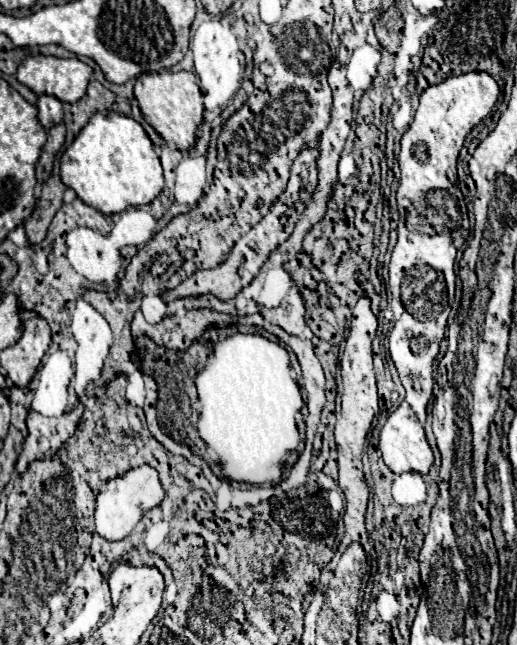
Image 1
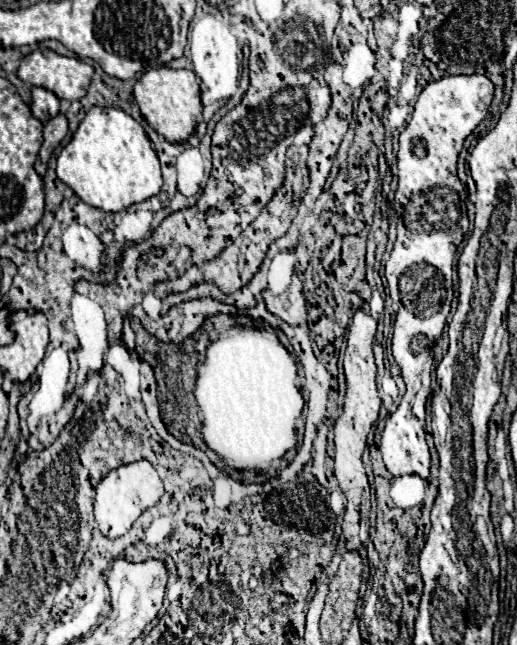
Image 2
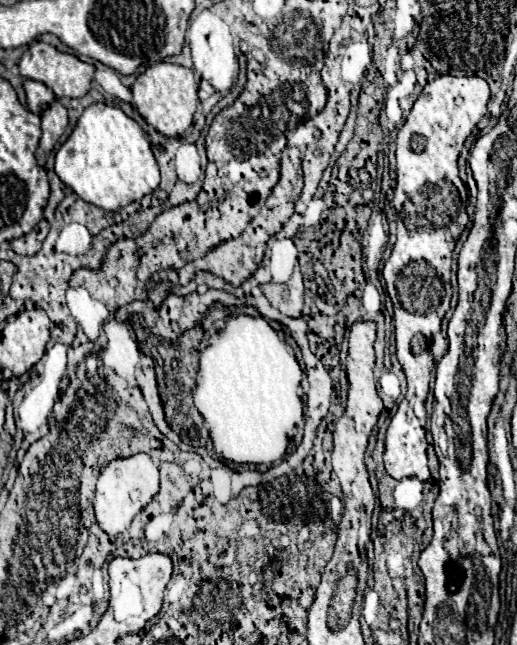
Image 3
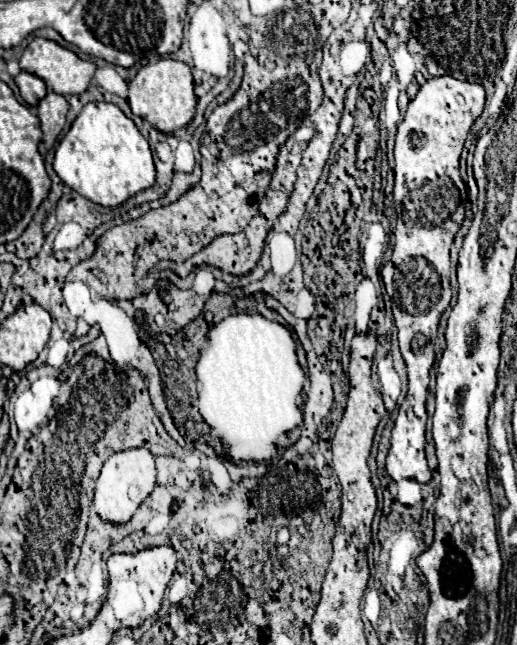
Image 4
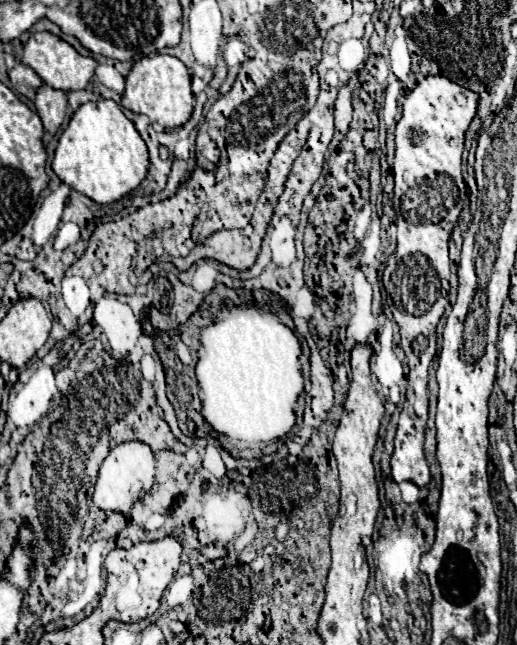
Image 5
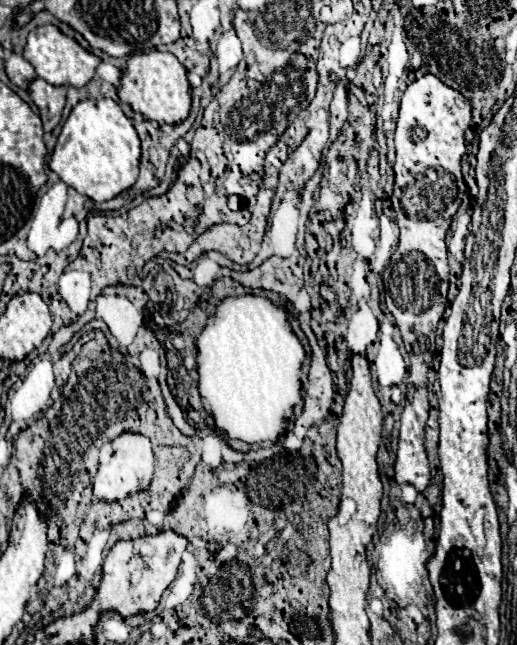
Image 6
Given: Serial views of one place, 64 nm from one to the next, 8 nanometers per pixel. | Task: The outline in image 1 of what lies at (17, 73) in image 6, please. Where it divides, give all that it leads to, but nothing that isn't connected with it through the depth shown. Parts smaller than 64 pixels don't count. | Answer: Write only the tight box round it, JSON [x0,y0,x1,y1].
[38,96,62,128]

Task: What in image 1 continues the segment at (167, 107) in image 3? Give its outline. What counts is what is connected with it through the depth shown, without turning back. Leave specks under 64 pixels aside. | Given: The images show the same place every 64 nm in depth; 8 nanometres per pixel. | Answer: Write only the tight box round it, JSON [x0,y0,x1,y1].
[134,72,202,150]

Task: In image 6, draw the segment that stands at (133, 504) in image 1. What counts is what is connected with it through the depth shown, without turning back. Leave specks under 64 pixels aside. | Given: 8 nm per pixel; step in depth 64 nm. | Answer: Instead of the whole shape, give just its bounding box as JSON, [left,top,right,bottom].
[94,432,152,500]

